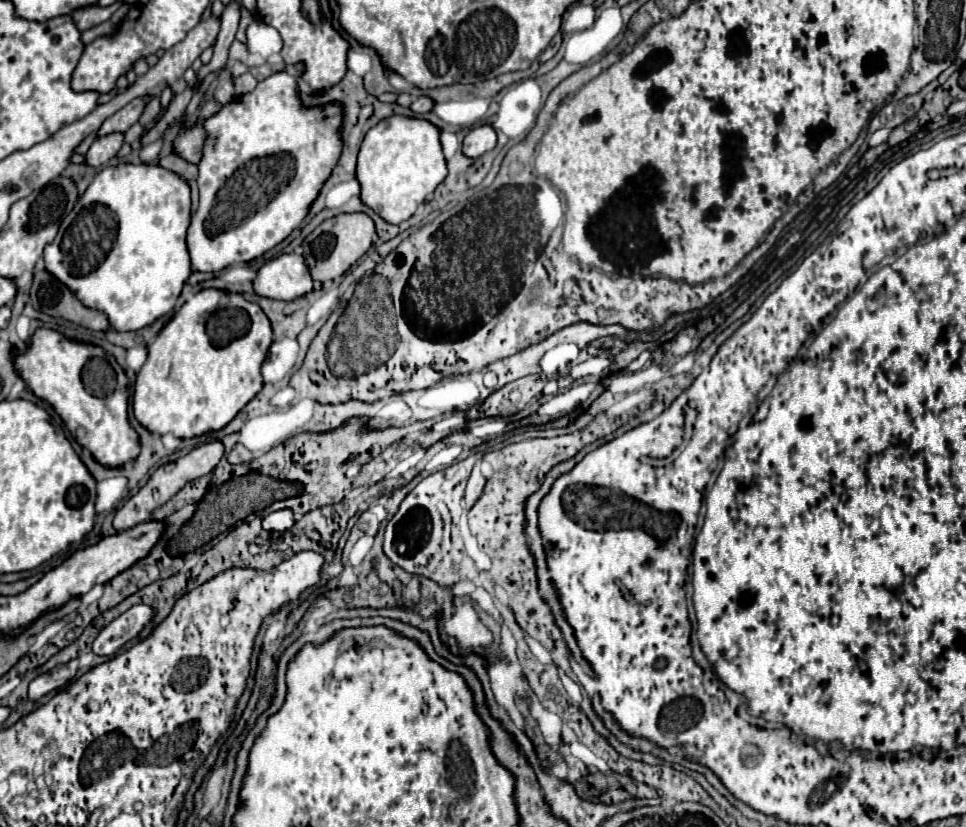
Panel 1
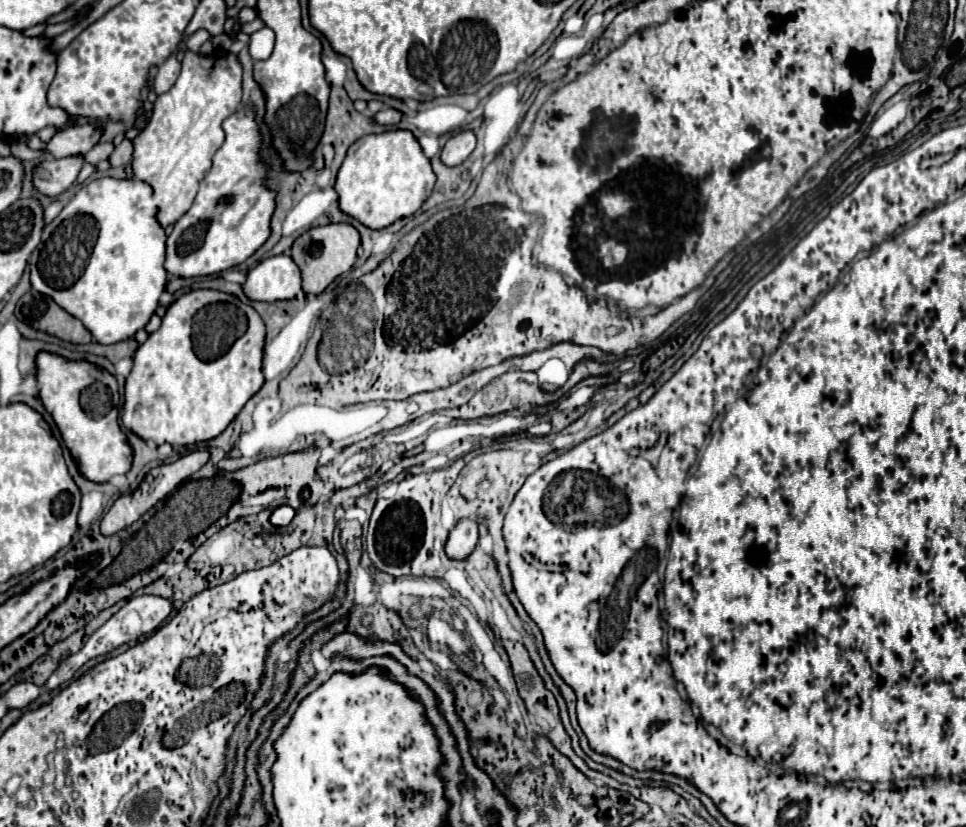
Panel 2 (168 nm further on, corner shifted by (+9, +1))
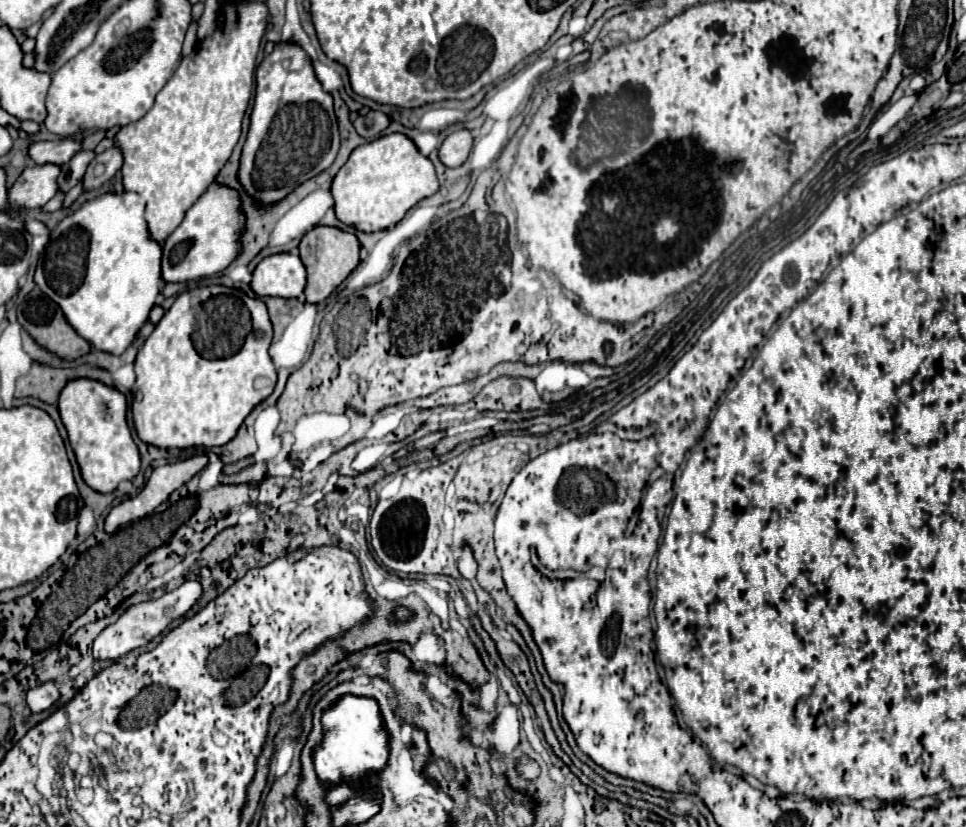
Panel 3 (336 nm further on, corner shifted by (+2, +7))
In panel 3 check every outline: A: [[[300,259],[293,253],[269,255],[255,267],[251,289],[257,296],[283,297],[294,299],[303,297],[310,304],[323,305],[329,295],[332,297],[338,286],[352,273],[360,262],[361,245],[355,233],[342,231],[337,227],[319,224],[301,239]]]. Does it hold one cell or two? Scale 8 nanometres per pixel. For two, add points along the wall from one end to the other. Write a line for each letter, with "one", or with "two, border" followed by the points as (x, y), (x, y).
A: two, border (300, 258), (305, 267), (303, 296)

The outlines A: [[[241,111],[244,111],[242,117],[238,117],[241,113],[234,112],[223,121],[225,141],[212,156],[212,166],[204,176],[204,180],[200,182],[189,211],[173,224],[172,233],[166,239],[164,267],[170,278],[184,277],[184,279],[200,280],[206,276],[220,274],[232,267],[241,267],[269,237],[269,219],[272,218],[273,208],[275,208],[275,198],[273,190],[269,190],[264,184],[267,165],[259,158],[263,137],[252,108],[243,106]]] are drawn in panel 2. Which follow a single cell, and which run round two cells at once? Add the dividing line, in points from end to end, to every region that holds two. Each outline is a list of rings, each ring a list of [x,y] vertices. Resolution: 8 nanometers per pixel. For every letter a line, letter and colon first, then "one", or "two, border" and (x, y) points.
A: one

